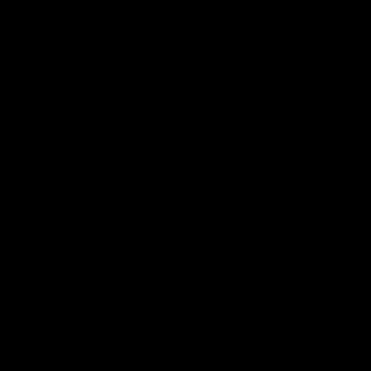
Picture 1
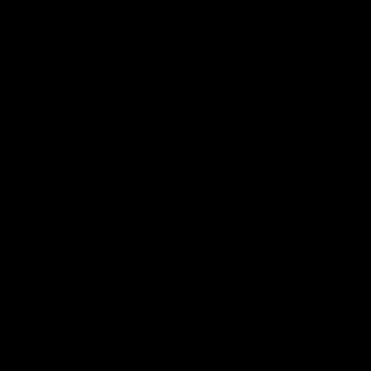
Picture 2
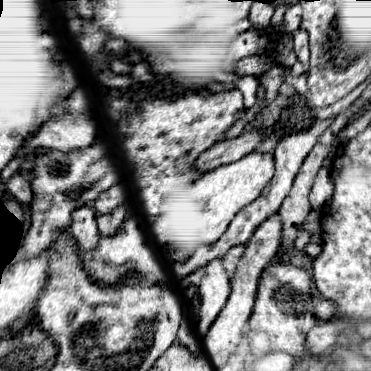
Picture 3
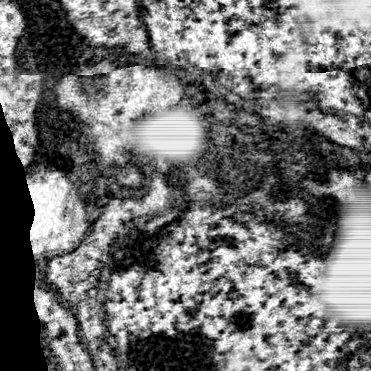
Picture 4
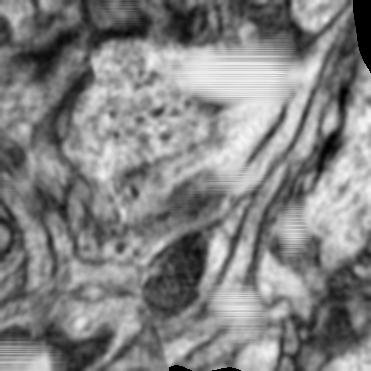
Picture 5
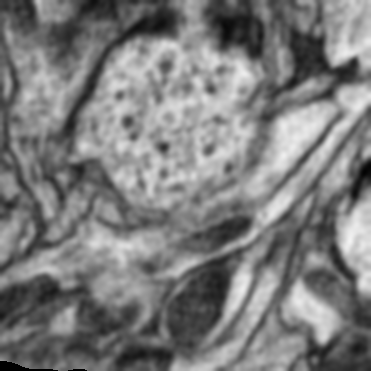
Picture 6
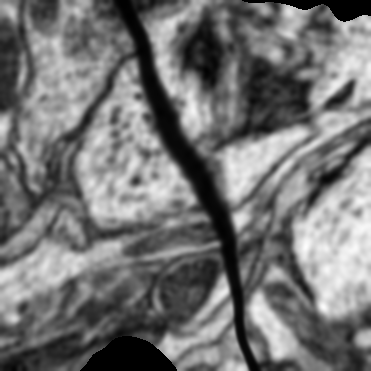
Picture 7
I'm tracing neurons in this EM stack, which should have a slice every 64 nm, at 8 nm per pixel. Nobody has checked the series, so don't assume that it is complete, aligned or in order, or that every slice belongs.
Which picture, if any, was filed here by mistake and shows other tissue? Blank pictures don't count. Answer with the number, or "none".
4

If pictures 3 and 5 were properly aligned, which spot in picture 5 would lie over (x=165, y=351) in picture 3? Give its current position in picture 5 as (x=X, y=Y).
(x=132, y=340)

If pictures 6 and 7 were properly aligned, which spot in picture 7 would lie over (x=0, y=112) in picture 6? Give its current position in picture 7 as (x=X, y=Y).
(x=11, y=107)

